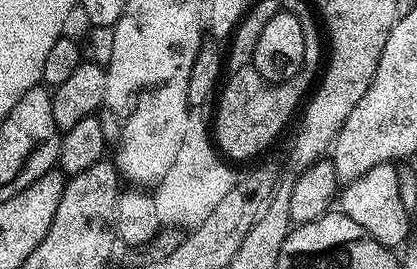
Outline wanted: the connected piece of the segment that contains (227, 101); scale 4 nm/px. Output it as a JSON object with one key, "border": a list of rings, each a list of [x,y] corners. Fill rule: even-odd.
{"border":[[[252,65],[232,72],[220,88],[219,98],[216,100],[217,116],[214,119],[212,116],[211,119],[211,134],[217,150],[229,161],[253,159],[256,155],[263,154],[280,137],[289,118],[298,114],[314,83],[315,75],[313,79],[309,69],[295,73],[295,77],[285,83],[268,83],[263,77],[259,77]]]}

